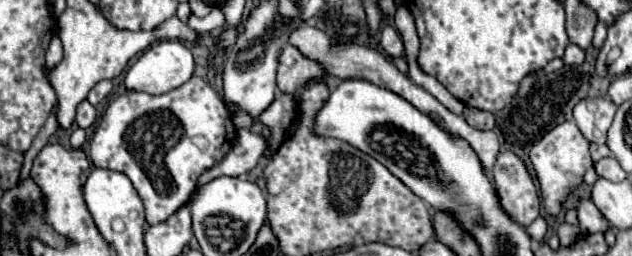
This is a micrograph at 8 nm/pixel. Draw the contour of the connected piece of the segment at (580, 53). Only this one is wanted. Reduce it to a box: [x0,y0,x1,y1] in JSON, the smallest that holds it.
[563,43,585,65]

